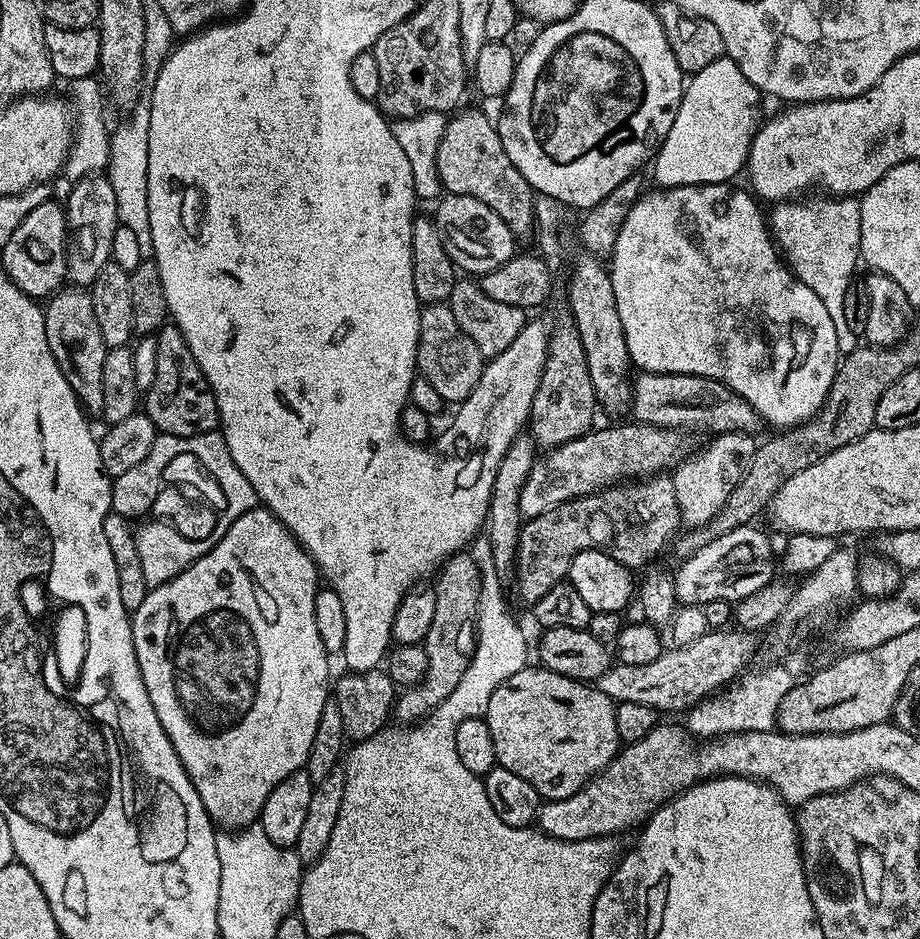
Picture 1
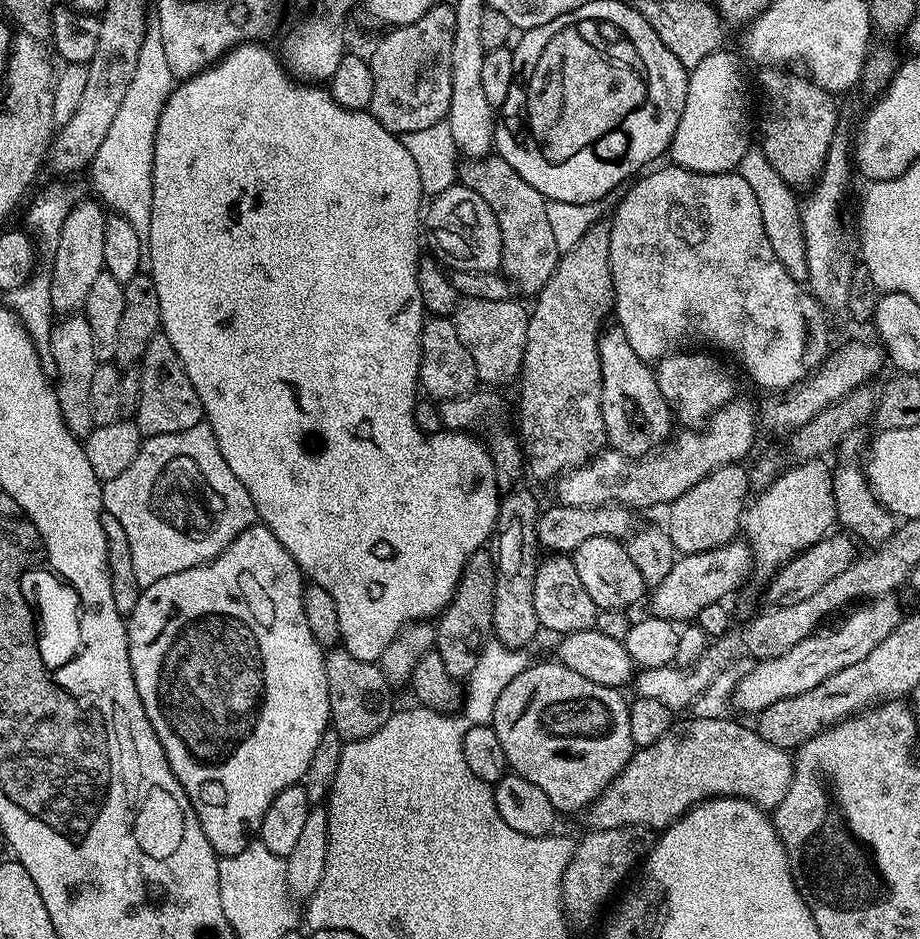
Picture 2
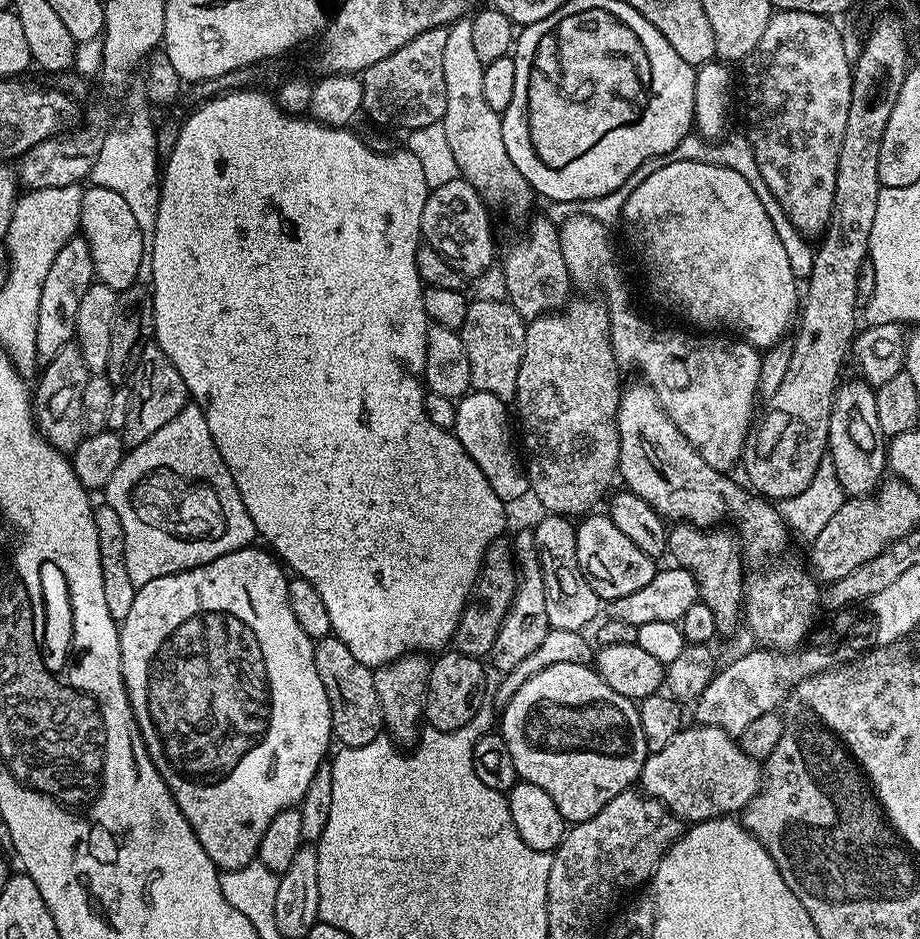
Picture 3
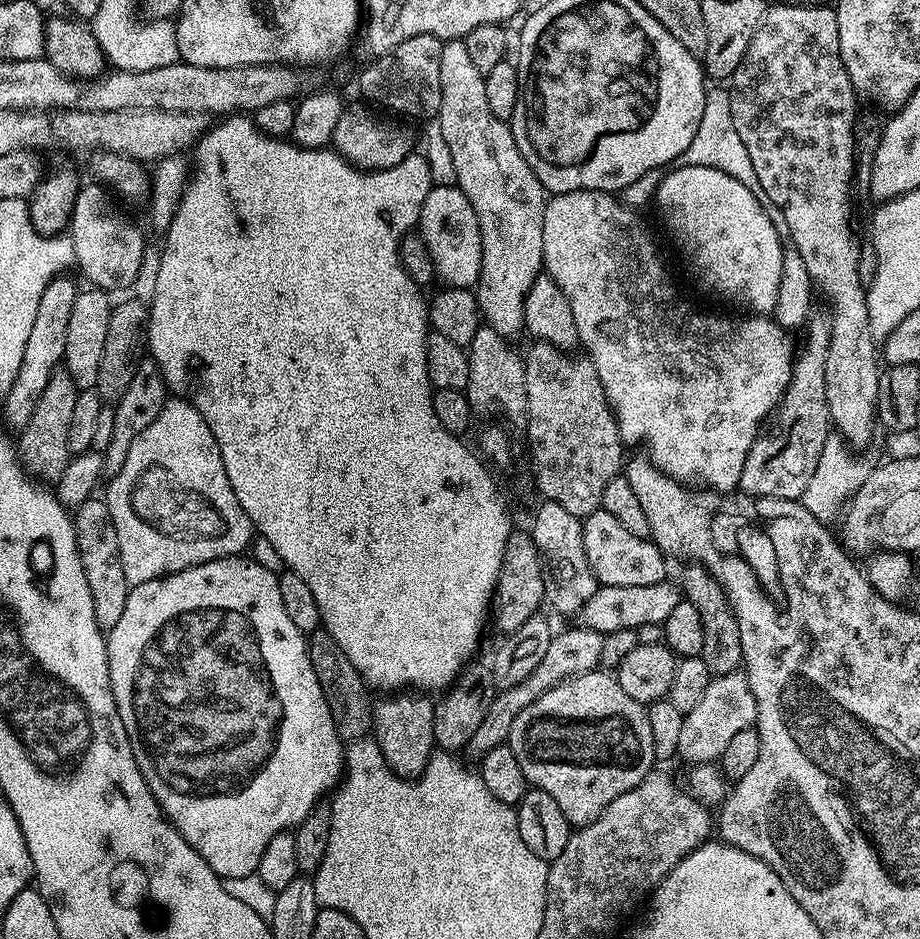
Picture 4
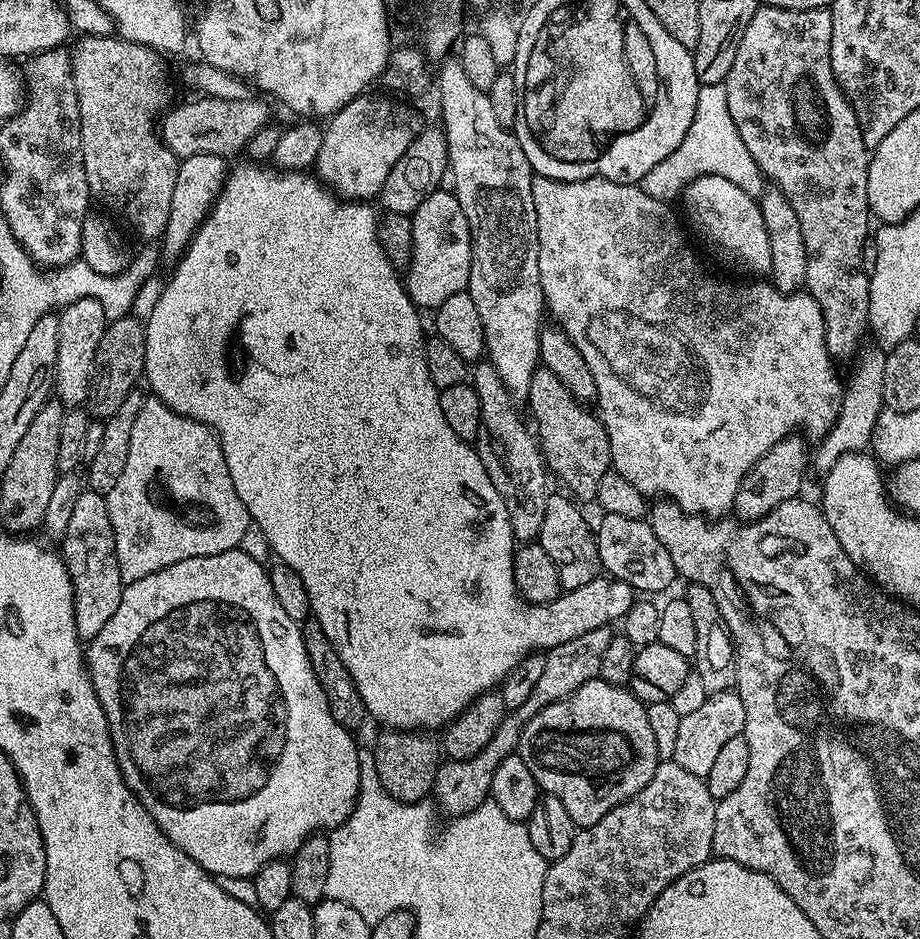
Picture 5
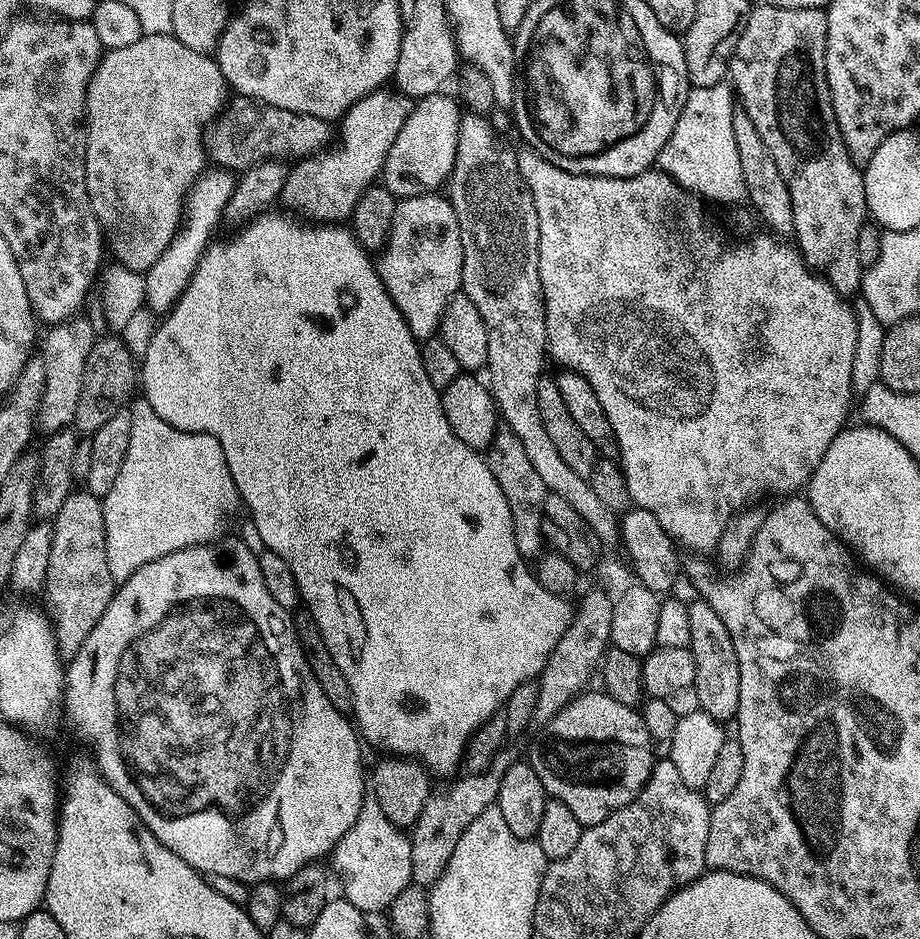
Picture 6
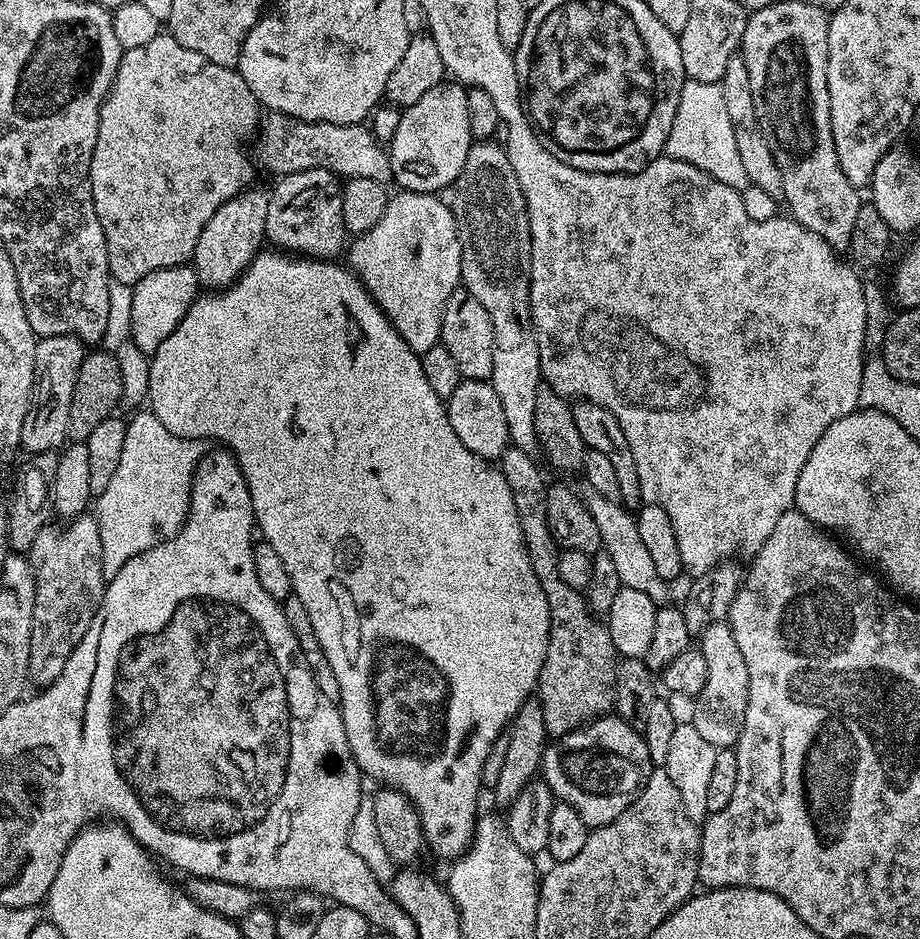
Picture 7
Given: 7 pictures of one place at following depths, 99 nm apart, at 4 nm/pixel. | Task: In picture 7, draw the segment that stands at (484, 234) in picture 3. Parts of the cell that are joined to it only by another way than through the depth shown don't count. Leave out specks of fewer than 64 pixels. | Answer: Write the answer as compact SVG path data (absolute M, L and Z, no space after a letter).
M403 190L389 195L386 214L378 226L366 230L347 245L347 267L362 282L362 286L374 298L374 302L386 314L386 318L402 334L402 342L418 354L430 350L430 346L440 343L442 314L450 294L461 287L460 278L460 243L456 219L451 207L440 201L439 195L430 192L405 192Z

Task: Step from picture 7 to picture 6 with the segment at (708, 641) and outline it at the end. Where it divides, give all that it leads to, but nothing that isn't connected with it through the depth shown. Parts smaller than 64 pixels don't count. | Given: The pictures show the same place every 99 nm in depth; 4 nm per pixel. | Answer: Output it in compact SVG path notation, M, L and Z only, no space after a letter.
M696 598L688 604L690 614L690 642L694 666L696 667L696 682L699 711L710 714L710 718L721 722L733 719L738 710L738 690L740 689L740 671L738 670L738 654L734 650L734 642L730 638L730 630L722 626L722 618L714 614L714 606Z

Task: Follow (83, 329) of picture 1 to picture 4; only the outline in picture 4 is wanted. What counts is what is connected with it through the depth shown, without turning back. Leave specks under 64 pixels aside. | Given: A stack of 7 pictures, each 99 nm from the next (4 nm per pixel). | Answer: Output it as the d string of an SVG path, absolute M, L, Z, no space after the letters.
M63 366L50 374L50 382L46 382L46 390L42 390L42 398L38 398L34 414L30 414L30 422L26 422L26 426L18 432L18 455L29 476L44 482L55 482L66 471L66 466L73 458L70 450L70 422L74 415L77 391L74 378L70 378Z

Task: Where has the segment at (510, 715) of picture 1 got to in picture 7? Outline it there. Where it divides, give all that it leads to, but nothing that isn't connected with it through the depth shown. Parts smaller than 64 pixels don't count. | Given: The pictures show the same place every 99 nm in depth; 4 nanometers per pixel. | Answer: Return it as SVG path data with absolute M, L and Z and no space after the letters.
M609 714L553 739L544 749L542 779L550 786L553 797L559 803L574 806L591 830L614 822L634 802L653 767L641 729L630 726L618 715Z

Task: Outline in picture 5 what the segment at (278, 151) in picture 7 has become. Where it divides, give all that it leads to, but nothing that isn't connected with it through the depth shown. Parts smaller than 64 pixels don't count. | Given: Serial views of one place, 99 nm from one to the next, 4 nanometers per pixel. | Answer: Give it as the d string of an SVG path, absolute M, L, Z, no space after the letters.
M200 96L178 108L169 107L158 124L158 135L164 145L178 158L196 154L218 155L231 158L235 152L243 153L258 130L270 123L268 108L263 99L249 98L226 102L226 98Z

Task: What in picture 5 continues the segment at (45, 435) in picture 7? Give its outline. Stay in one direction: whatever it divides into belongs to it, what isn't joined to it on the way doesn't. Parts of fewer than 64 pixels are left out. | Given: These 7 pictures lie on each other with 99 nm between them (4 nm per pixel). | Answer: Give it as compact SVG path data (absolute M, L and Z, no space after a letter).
M78 298L78 302L70 302L59 309L58 315L58 366L56 367L56 382L54 385L55 399L64 405L65 409L81 407L88 399L88 393L92 391L92 376L96 372L96 355L98 354L98 342L102 342L104 328L108 324L106 312L102 310L94 298Z

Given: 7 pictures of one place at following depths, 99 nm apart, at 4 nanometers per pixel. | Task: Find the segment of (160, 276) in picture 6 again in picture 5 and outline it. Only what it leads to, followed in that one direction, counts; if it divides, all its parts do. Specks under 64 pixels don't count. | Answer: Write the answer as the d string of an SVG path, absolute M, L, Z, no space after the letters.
M196 154L185 157L175 176L174 193L170 200L170 215L166 222L166 230L160 239L161 257L167 265L175 265L184 255L193 235L208 216L209 210L227 180L228 165L225 157L210 154Z

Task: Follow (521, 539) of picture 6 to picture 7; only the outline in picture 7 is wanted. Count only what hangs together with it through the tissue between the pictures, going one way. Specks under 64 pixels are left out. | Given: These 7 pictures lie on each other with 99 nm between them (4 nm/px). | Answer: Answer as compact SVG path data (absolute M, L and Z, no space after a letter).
M510 446L501 454L498 467L510 485L530 566L534 566L534 578L538 578L550 610L552 625L548 631L548 653L540 671L538 699L549 737L559 738L613 711L618 655L607 627L601 621L600 624L596 621L599 619L589 608L585 593L562 582L562 574L558 572L561 549L548 525L548 484L539 466L532 460L535 460L533 453Z

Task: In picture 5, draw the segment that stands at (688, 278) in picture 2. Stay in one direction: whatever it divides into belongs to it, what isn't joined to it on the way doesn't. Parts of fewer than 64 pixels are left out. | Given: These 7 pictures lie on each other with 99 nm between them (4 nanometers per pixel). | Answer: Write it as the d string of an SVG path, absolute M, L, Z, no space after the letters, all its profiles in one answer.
M699 176L688 183L683 200L688 211L687 223L692 223L718 251L725 252L746 271L756 272L752 274L764 274L771 269L770 238L766 238L766 222L762 222L757 197L746 194L742 186L734 186L734 182L726 182L721 176Z

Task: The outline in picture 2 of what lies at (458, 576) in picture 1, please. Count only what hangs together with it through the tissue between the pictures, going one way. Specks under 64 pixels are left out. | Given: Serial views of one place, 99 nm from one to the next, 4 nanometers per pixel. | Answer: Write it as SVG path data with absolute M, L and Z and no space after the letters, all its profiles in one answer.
M487 547L480 548L470 554L450 602L435 621L434 650L442 658L442 666L451 676L466 678L478 662L480 649L484 647L486 637L492 632L495 585L496 562L493 553Z

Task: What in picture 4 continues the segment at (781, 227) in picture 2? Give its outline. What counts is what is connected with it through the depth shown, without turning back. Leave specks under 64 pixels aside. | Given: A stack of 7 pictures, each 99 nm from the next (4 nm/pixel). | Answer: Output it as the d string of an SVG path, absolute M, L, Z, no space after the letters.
M720 86L713 88L716 89L711 89L708 92L708 101L702 110L702 122L698 122L698 130L690 141L690 146L686 146L686 150L681 154L679 163L683 166L710 166L722 170L722 174L730 174L730 178L738 178L738 182L742 182L742 186L746 186L746 190L750 190L754 194L754 198L758 198L758 202L762 202L762 206L768 210L770 218L779 221L781 214L778 206L774 206L770 202L770 198L766 198L766 190L762 190L761 184L758 183L758 174L754 174L754 166L750 163L750 154L746 154L746 146L742 143L742 138L738 138L738 130L734 130L734 118L730 114L730 98L727 91Z

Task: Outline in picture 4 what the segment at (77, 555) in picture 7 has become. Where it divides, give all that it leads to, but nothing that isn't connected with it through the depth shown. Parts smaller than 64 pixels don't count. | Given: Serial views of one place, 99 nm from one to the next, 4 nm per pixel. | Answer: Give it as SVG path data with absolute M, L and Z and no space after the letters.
M93 498L76 507L74 523L78 554L90 582L90 594L94 598L94 618L101 630L113 628L118 618L122 618L130 587L122 570L122 554L118 550L118 530L114 530L114 518L110 518L110 510L103 499Z

